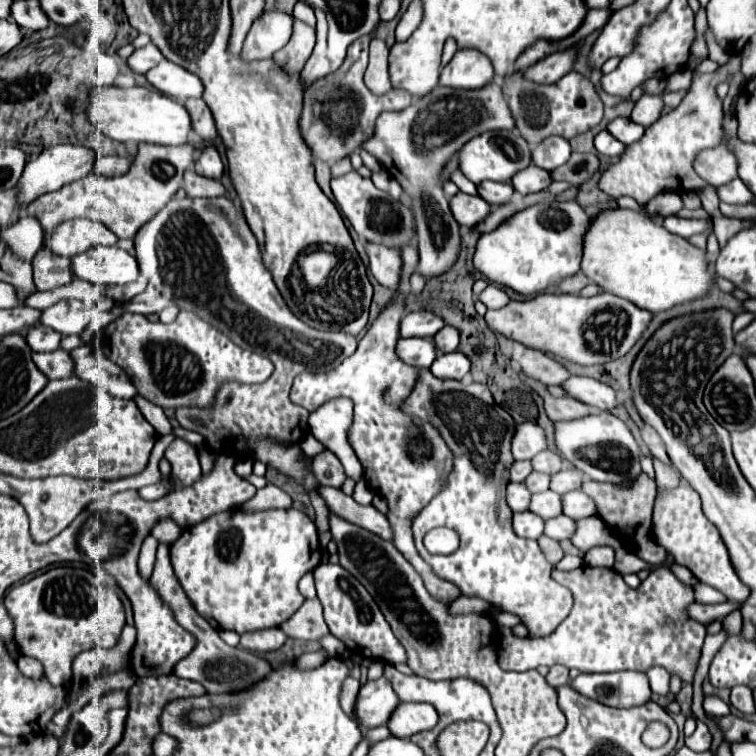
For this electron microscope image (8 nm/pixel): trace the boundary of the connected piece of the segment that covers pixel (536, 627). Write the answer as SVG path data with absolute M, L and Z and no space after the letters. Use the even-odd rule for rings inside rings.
M421 369L421 377L415 385L415 391L401 405L401 411L411 413L411 415L419 417L421 421L427 421L433 427L437 427L455 455L453 471L449 473L445 489L437 497L433 497L431 503L425 505L411 521L413 541L415 541L419 555L435 569L435 573L439 577L459 585L463 595L481 597L501 611L515 613L521 619L521 623L525 627L529 627L527 637L543 637L543 635L553 633L557 629L557 625L571 611L573 597L571 597L571 591L567 587L559 585L551 577L553 565L543 557L537 541L517 537L513 527L511 527L511 515L513 513L511 513L509 505L505 503L505 487L509 483L509 467L513 465L511 437L515 433L515 421L511 419L511 415L493 401L487 385L483 385L483 383L463 385L461 381L437 379L435 375L431 375L429 369ZM441 525L455 529L461 537L459 549L451 555L433 555L423 545L425 533L435 529L435 527L441 527Z

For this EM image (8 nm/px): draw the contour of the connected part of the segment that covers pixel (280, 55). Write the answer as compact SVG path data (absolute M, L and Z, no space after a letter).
M295 19L293 35L291 35L289 43L273 55L273 61L285 73L295 75L307 63L307 59L309 59L309 55L313 51L313 45L315 45L315 29Z

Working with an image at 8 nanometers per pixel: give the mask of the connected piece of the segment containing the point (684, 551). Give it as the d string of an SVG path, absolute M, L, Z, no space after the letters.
M679 485L675 489L659 489L653 507L653 533L657 543L661 543L675 559L675 563L693 569L693 575L715 589L719 589L727 600L744 602L749 597L749 587L743 584L723 545L715 525L703 515L701 499L689 485Z

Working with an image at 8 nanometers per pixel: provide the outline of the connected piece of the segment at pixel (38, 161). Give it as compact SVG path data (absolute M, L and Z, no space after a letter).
M55 145L55 147L45 147L35 159L31 159L25 165L25 171L19 179L17 185L17 203L21 207L27 207L31 201L35 201L39 195L49 193L49 191L57 191L67 183L73 183L85 175L91 173L95 165L95 153L89 147L81 147L81 145Z

